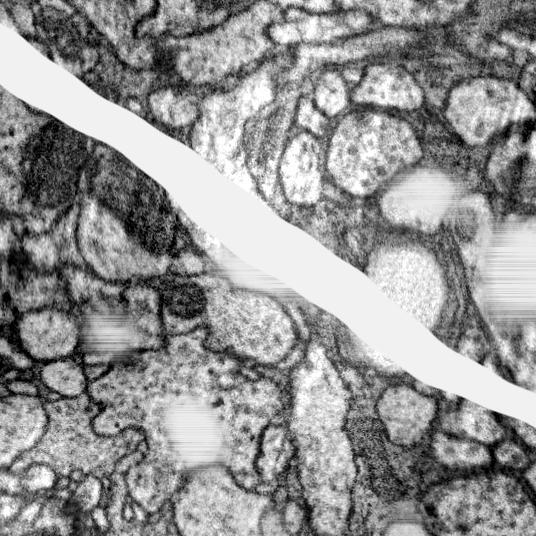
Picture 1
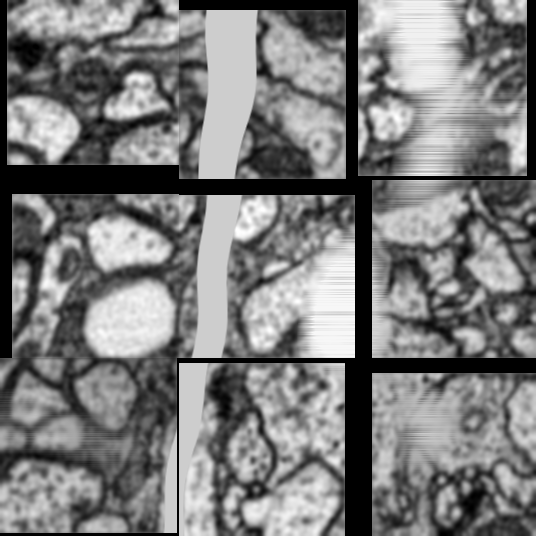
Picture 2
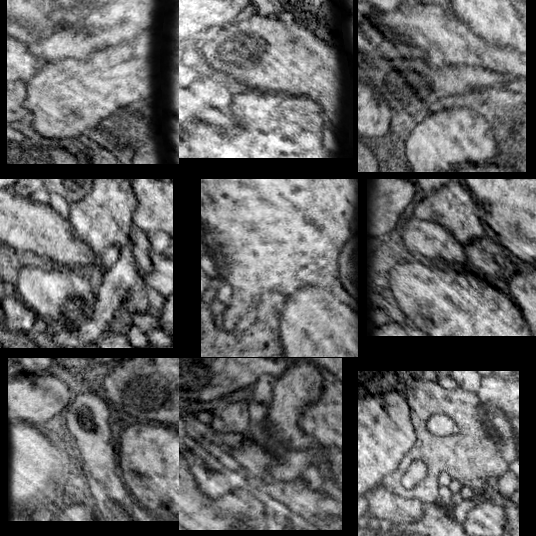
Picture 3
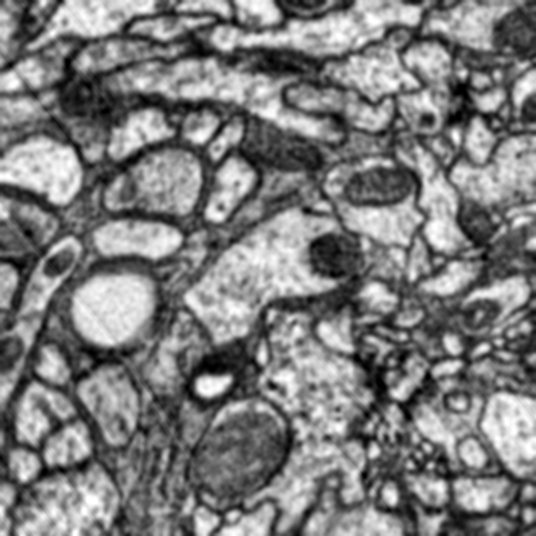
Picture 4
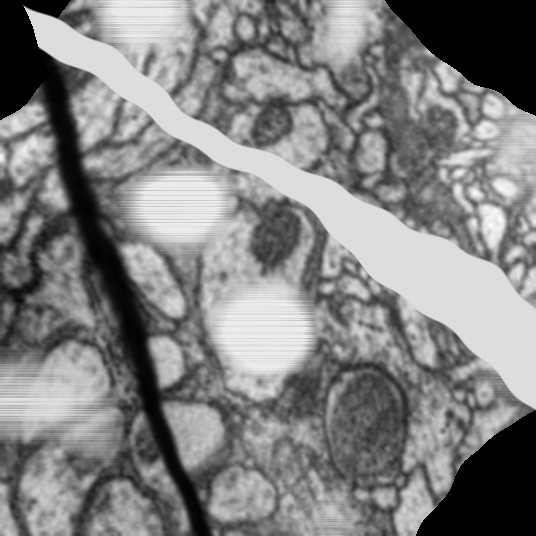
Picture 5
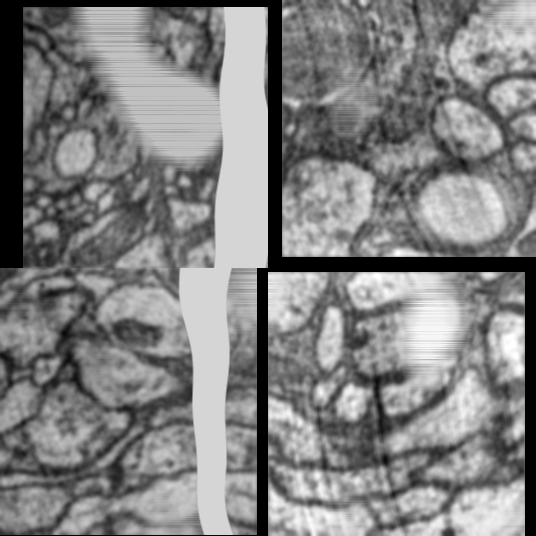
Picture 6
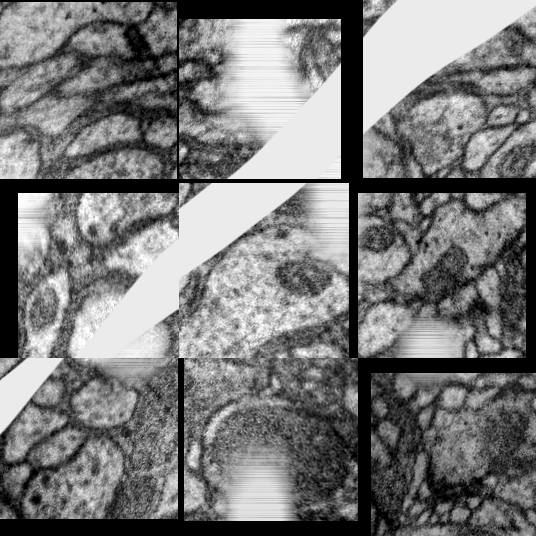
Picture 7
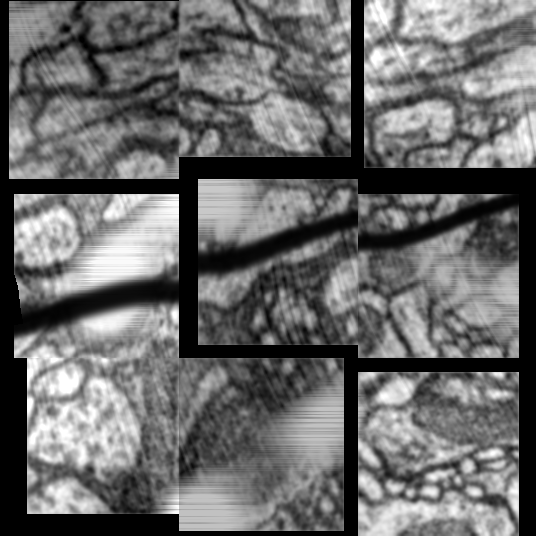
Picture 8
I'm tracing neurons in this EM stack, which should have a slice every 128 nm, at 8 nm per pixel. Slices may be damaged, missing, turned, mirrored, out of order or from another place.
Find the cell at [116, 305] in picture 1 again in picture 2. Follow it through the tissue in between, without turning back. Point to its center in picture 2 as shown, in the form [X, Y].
[452, 288]

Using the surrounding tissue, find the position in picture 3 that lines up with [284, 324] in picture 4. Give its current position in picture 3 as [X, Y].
[299, 124]

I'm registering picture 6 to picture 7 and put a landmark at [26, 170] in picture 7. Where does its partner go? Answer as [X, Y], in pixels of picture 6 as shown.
[504, 329]

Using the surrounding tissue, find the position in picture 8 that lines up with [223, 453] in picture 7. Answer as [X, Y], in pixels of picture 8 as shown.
[207, 470]

